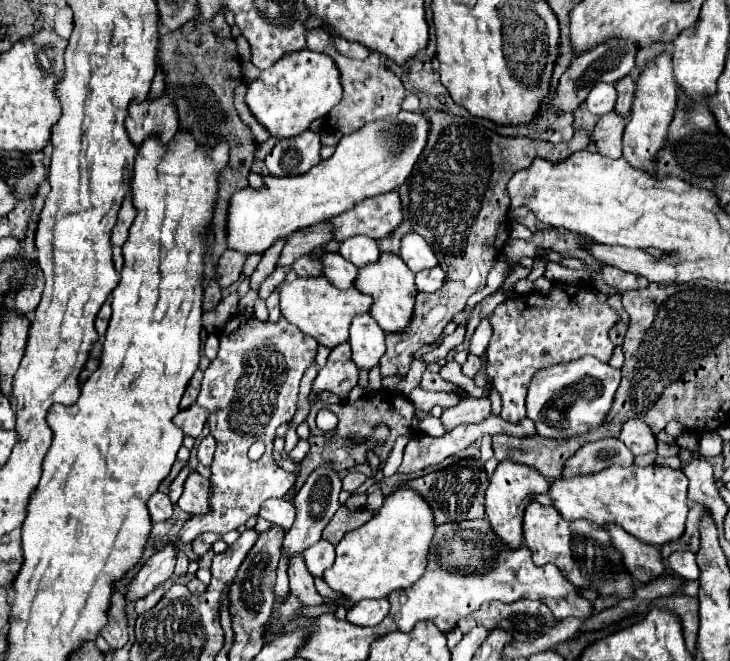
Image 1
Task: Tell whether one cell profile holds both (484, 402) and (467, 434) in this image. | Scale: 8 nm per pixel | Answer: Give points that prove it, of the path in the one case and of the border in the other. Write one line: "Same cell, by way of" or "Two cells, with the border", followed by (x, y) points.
Two cells, with the border (446, 432), (463, 424), (481, 423), (492, 415)

